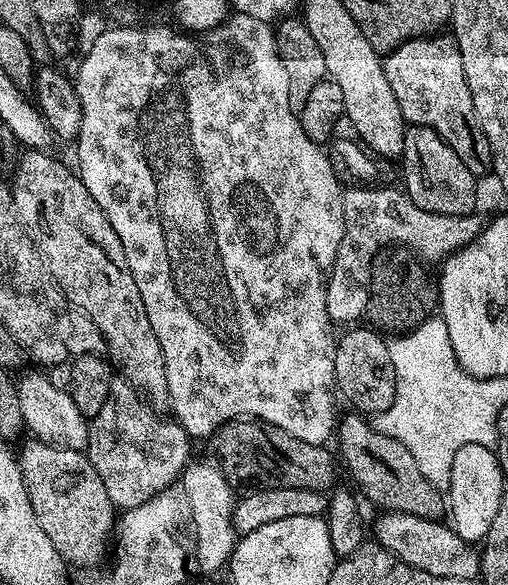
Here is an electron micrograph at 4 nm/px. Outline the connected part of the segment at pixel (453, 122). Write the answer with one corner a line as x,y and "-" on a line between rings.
428,35
415,37
412,41
406,41
398,45
392,53
382,58
385,79
389,81
389,91
393,91
397,99
397,107
401,109
401,115
407,125
420,125
429,127
457,151
461,163
469,167
469,171
476,179
492,172
491,152
489,151
489,139
485,139
485,131
481,131
481,123
477,123
477,111
473,111
473,95
469,95
469,83
465,83
465,67
461,67
461,51
455,45
455,38
451,35

